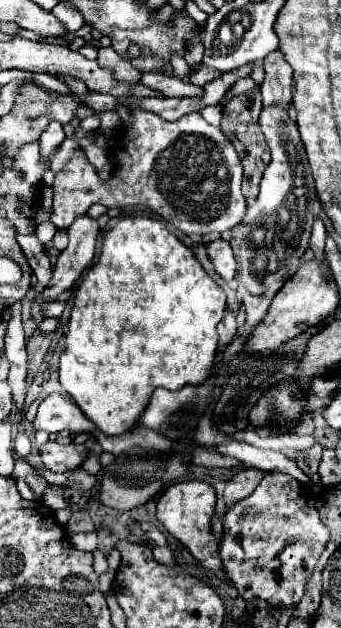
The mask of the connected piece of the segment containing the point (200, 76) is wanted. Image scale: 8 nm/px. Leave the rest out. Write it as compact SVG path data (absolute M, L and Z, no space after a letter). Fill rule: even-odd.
M198 64L198 66L192 66L190 68L190 76L188 76L188 82L196 84L196 86L204 86L208 84L210 80L218 78L222 72L214 72L214 68L206 68L206 64Z

